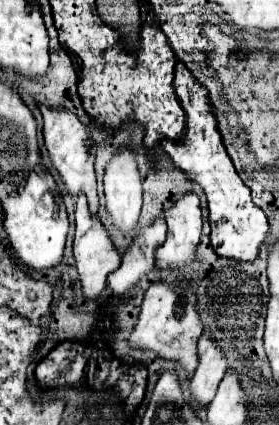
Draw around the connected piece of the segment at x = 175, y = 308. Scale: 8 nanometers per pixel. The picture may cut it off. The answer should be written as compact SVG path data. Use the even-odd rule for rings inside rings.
M153 282L149 286L149 290L145 292L143 298L143 306L141 306L141 314L139 314L139 322L137 328L133 330L129 342L135 348L147 348L151 352L155 352L157 358L163 360L173 360L173 362L181 362L183 368L193 374L197 368L197 340L203 332L203 324L197 312L197 300L193 296L193 288L181 288L183 282ZM143 328L149 328L149 336L147 342L143 344Z

